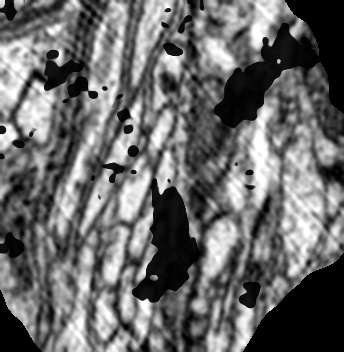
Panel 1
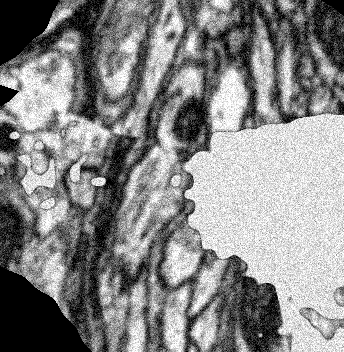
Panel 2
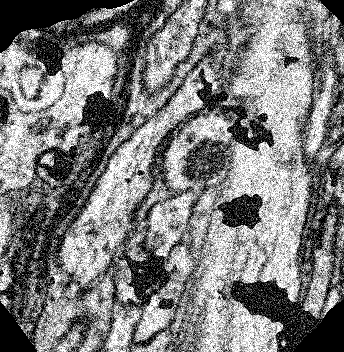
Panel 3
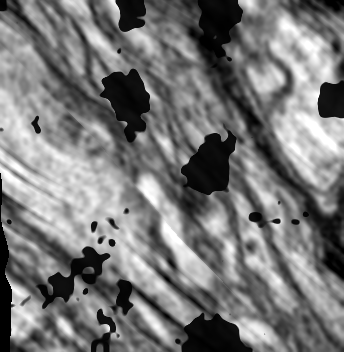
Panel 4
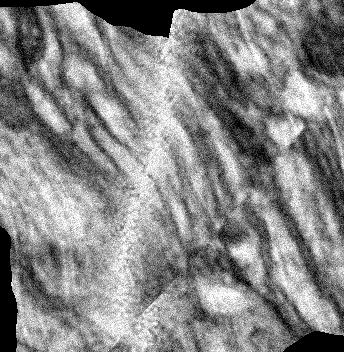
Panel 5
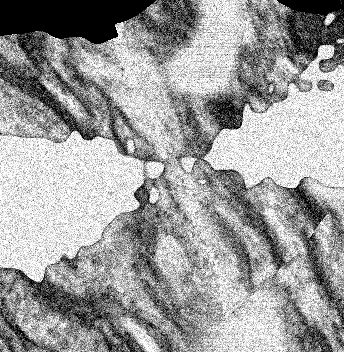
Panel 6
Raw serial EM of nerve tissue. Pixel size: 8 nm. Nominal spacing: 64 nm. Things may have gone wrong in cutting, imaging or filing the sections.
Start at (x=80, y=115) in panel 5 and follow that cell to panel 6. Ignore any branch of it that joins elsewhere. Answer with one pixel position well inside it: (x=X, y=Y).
(x=96, y=97)

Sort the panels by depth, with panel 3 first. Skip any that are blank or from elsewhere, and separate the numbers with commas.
3, 2, 4, 6, 5, 1

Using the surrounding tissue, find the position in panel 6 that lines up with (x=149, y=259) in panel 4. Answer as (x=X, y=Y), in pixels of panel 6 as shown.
(x=145, y=287)

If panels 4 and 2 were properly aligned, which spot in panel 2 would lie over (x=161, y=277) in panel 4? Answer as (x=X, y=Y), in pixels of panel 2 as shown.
(x=257, y=114)

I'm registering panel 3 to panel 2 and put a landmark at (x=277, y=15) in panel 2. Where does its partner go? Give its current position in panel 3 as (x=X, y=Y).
(x=328, y=66)

